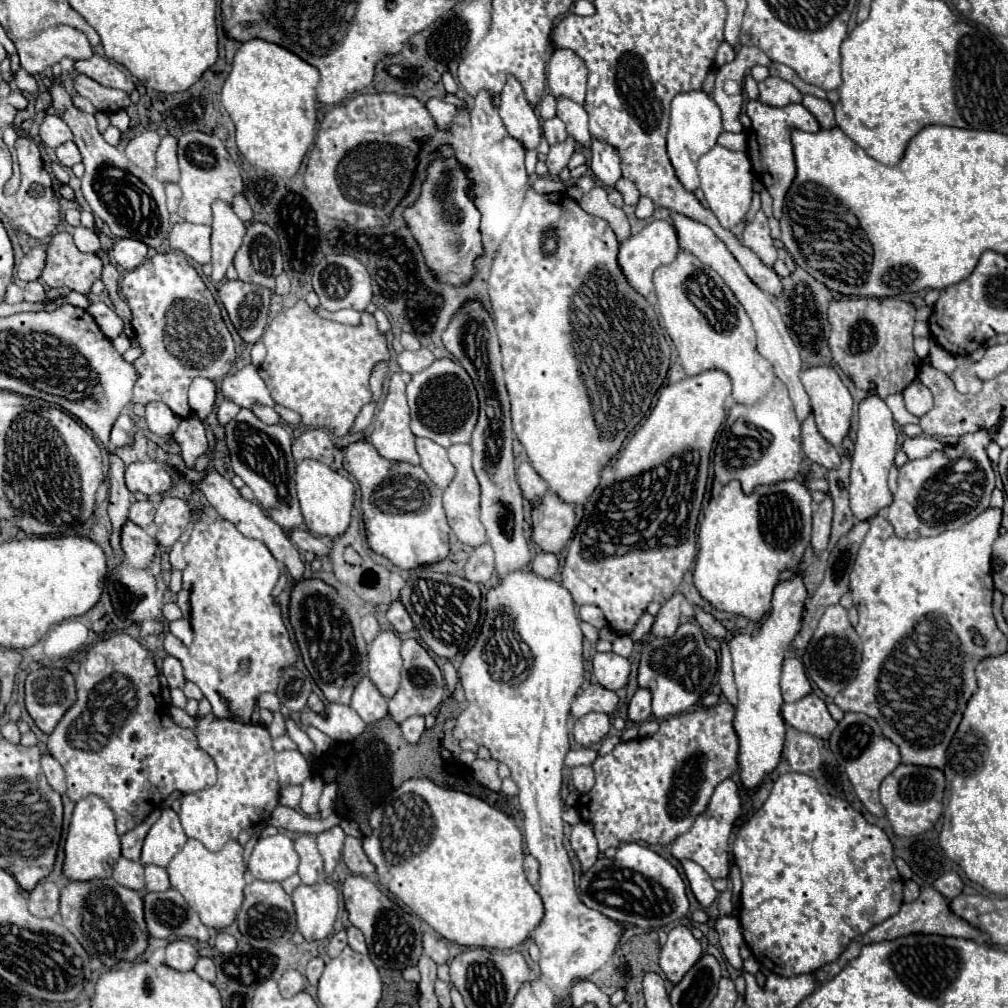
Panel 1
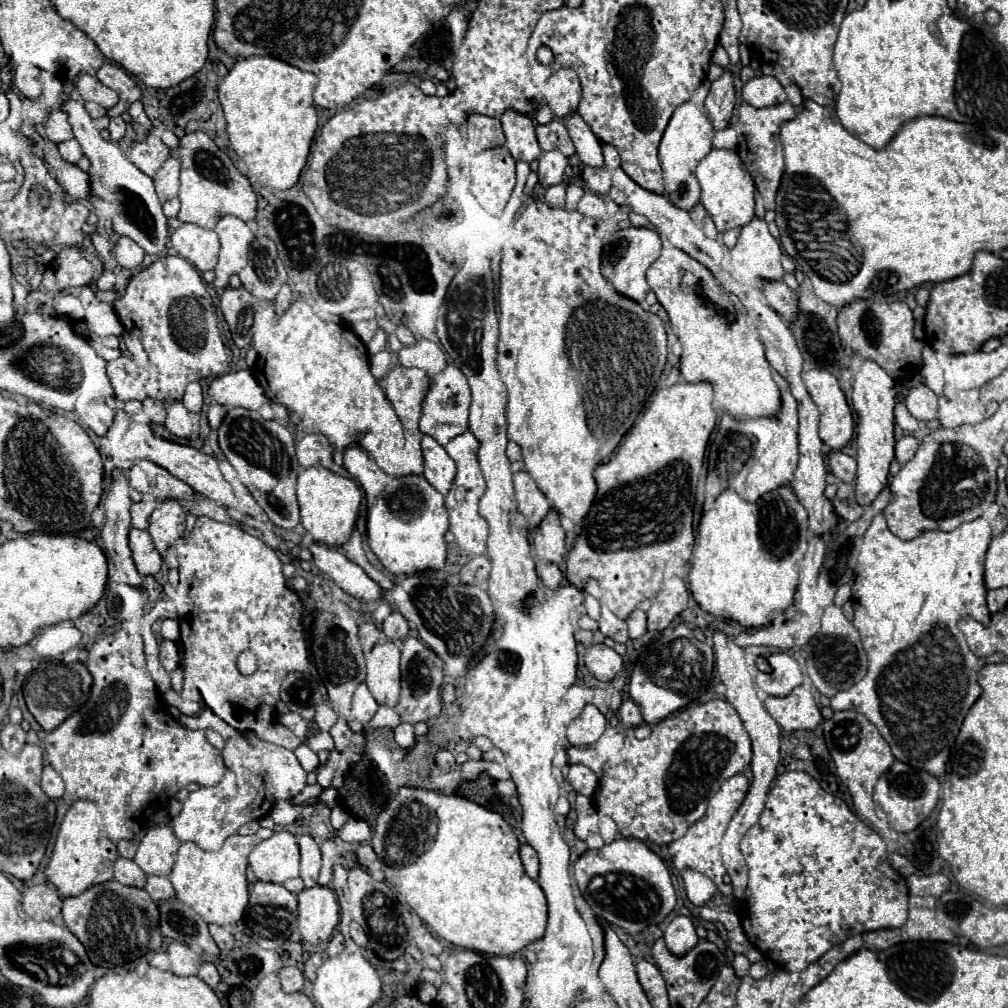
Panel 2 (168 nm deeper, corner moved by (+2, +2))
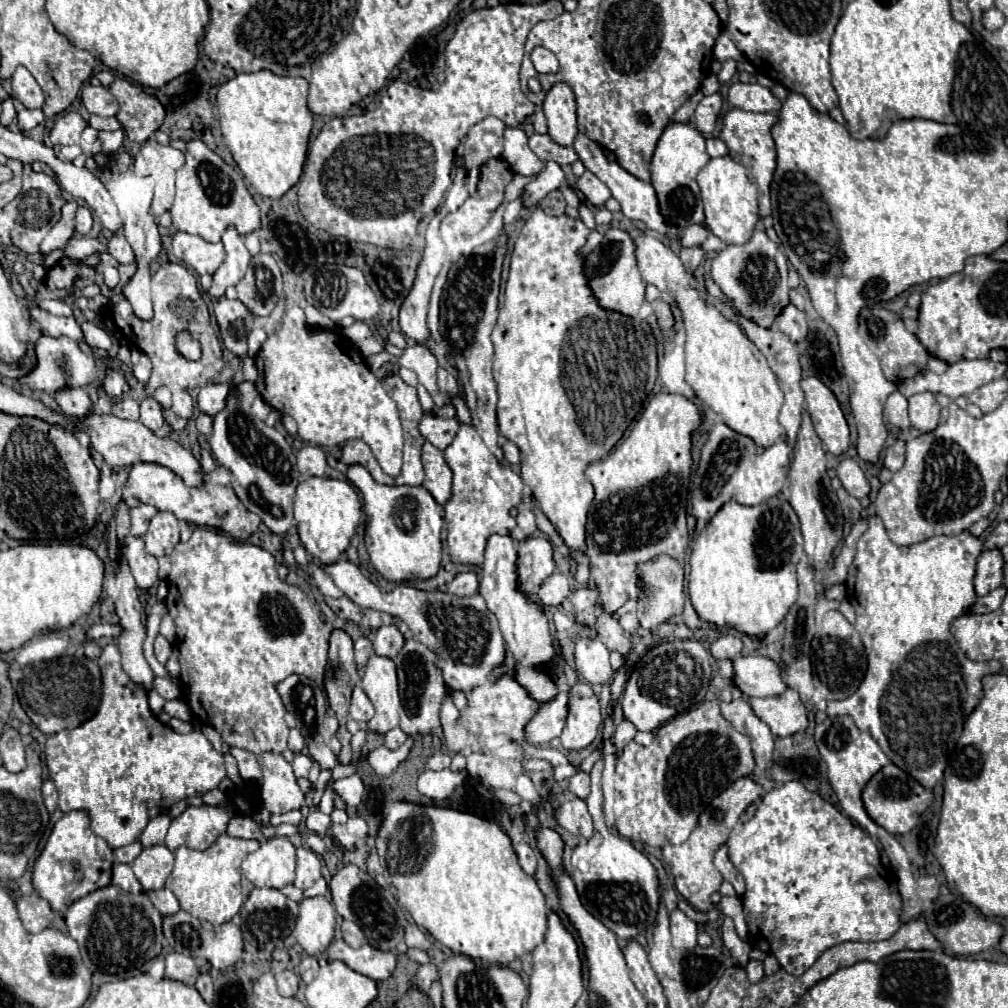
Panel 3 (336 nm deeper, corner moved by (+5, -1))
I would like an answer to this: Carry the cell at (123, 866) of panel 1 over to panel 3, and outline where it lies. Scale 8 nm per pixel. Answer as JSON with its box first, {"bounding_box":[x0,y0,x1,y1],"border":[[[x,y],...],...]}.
{"bounding_box":[112,864,142,894],"border":[[[114,864],[114,872],[112,872],[112,884],[122,888],[124,892],[130,892],[130,894],[140,894],[142,892],[142,886],[140,882],[136,880],[136,876],[132,874],[132,868],[130,866],[124,866],[124,864]]]}

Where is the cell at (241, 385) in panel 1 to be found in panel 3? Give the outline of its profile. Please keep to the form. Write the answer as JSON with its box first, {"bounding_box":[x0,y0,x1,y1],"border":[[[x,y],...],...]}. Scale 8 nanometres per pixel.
{"bounding_box":[196,384,232,416],"border":[[[206,384],[206,386],[202,386],[202,390],[196,398],[196,406],[200,412],[214,416],[226,406],[226,396],[230,392],[232,390],[228,384]]]}

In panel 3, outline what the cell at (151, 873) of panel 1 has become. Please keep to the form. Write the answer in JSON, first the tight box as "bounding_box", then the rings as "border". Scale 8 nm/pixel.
{"bounding_box":[148,888,180,916],"border":[[[160,888],[160,890],[154,890],[154,892],[148,892],[148,898],[160,910],[162,916],[176,914],[180,910],[180,904],[178,904],[178,900],[176,900],[176,896],[172,894],[170,888]]]}

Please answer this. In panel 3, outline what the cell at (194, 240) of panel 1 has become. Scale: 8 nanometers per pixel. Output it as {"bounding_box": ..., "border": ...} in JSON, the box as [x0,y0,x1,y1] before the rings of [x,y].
{"bounding_box":[172,232,226,276],"border":[[[178,232],[172,238],[172,254],[186,266],[194,268],[200,276],[214,274],[226,256],[222,242],[210,244],[204,242],[200,236],[182,234],[182,232]]]}

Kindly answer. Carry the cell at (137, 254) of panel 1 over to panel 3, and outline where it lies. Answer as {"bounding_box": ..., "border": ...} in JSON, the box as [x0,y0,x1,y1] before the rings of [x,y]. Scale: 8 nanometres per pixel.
{"bounding_box":[106,234,134,264],"border":[[[114,234],[106,244],[110,246],[108,254],[114,260],[118,260],[118,264],[132,264],[134,262],[134,252],[132,252],[128,240],[124,238],[124,234]]]}

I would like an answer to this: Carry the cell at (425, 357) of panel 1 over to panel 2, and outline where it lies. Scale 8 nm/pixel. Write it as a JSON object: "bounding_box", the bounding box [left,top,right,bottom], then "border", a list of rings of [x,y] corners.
{"bounding_box":[399,339,447,375],"border":[[[419,339],[411,347],[403,347],[399,353],[399,363],[405,367],[423,369],[427,375],[439,375],[447,365],[447,355],[443,349],[429,339]]]}

